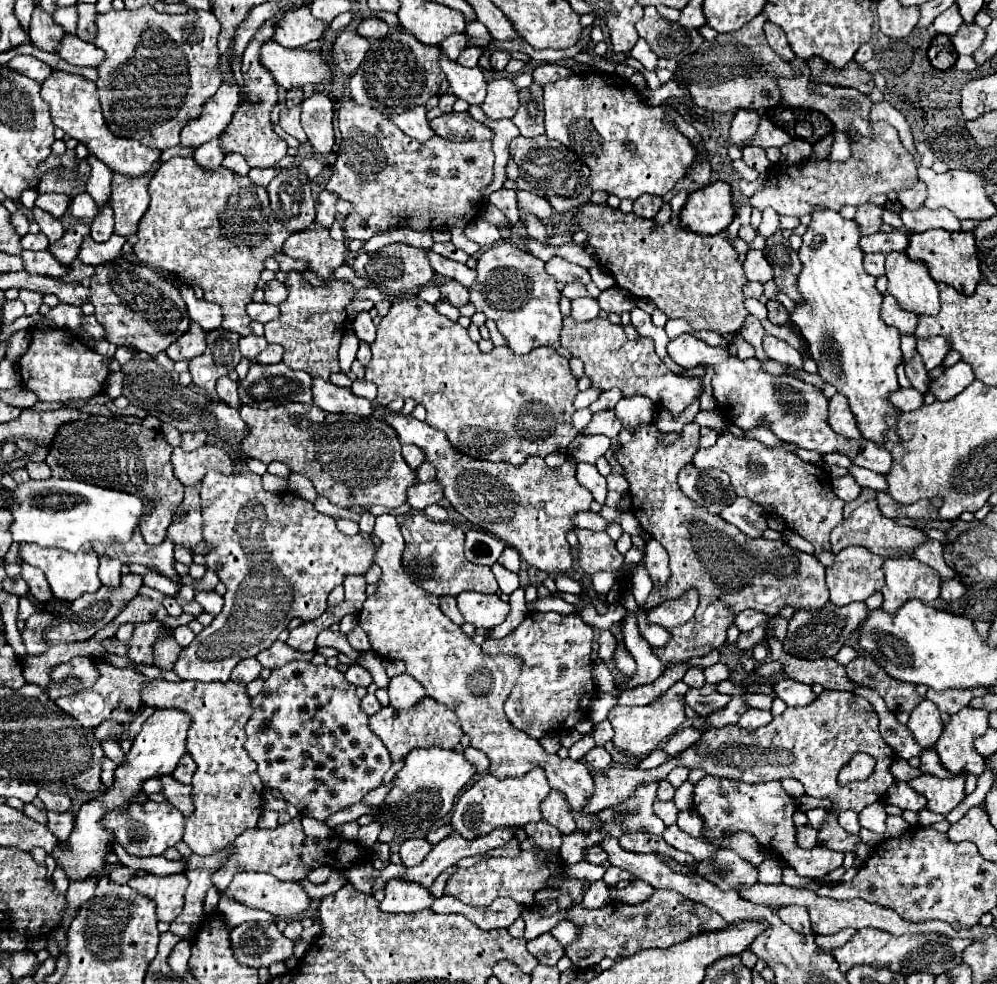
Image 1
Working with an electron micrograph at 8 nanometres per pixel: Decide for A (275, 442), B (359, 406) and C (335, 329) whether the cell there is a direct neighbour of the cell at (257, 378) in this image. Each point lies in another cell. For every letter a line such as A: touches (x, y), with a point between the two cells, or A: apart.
A: touches (276, 406)
B: touches (312, 391)
C: touches (297, 369)

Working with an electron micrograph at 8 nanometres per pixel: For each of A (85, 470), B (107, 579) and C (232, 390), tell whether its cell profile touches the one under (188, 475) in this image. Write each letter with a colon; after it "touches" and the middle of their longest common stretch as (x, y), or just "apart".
A: touches (173, 469)
B: apart
C: apart

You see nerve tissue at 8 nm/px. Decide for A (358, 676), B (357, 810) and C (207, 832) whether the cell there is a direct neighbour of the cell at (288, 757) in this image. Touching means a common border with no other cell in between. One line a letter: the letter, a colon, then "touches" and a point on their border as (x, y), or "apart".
A: touches (348, 680)
B: touches (342, 808)
C: touches (246, 749)

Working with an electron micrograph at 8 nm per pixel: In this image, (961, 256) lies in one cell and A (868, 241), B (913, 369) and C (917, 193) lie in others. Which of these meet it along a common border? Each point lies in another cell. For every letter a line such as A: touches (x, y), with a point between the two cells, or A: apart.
A: touches (908, 243)
B: apart
C: apart

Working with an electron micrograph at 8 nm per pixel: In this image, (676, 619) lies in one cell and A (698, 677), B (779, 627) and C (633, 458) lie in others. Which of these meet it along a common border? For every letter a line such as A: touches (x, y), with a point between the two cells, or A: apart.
A: apart
B: apart
C: touches (676, 597)

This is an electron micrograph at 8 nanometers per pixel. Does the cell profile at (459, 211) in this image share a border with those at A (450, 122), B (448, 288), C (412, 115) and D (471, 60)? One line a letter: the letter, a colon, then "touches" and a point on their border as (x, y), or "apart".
A: touches (463, 141)
B: apart
C: touches (408, 134)
D: apart

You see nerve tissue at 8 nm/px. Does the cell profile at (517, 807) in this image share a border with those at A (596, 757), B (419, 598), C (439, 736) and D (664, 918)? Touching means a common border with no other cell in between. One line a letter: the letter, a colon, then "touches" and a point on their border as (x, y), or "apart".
A: apart
B: touches (524, 774)
C: apart
D: apart

